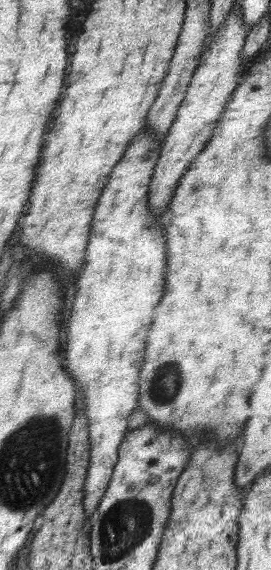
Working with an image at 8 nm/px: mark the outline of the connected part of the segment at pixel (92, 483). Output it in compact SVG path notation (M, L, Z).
M147 126L131 142L127 148L129 156L121 158L121 164L116 164L117 172L113 172L113 180L108 180L109 186L103 190L93 215L93 240L89 240L85 264L78 272L75 282L77 290L71 304L71 316L67 320L67 342L65 341L64 367L77 381L82 390L82 412L88 416L88 433L91 442L91 462L88 463L88 477L84 486L84 508L87 516L95 514L100 508L112 473L117 464L117 448L124 443L127 434L128 420L140 402L140 371L143 370L145 340L151 324L151 310L163 298L165 288L165 232L162 223L157 222L158 216L151 207L151 180L155 174L156 163L159 162L161 141Z

